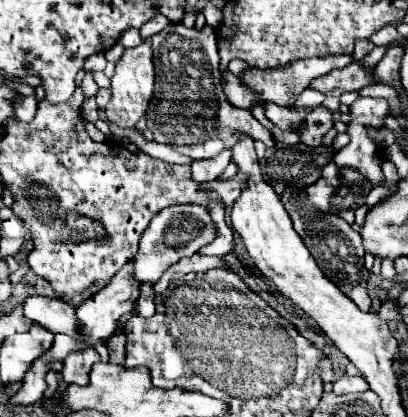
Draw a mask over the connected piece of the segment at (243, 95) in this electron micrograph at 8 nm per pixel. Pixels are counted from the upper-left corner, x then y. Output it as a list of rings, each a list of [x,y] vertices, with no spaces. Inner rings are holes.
[[[224,71],[220,81],[222,81],[222,89],[224,89],[224,95],[230,105],[234,105],[234,107],[254,105],[254,101],[252,101],[254,93],[248,87],[244,87],[236,75],[232,75],[230,71]]]

